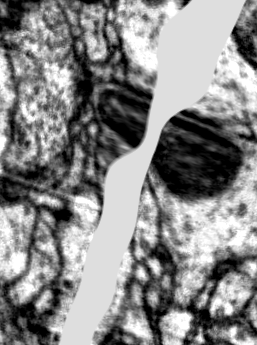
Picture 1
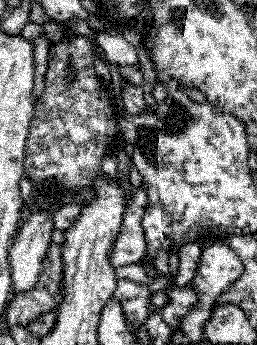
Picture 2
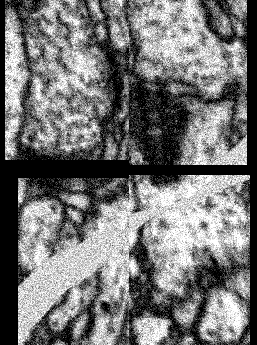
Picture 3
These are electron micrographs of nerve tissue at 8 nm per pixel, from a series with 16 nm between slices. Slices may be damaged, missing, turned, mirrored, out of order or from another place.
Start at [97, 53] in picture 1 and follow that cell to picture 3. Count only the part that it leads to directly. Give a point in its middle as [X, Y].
[114, 0]

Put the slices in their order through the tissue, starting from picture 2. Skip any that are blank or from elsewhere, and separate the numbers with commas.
2, 3, 1

